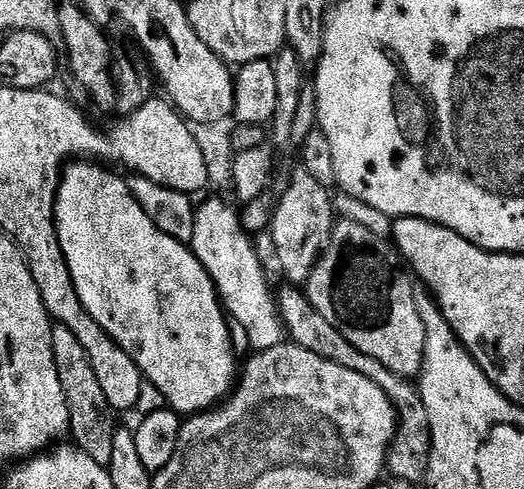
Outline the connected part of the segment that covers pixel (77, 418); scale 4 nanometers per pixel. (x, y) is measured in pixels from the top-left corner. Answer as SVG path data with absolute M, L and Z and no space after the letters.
M56 324L51 331L53 343L53 359L57 365L57 379L61 379L61 391L65 391L65 403L69 403L69 423L71 424L70 440L76 449L85 451L93 463L107 467L113 457L113 435L117 428L109 399L105 399L105 391L101 391L101 383L97 383L97 375L93 375L93 367L89 363L89 355L85 355L85 347L77 343L77 335L69 331L69 327Z

